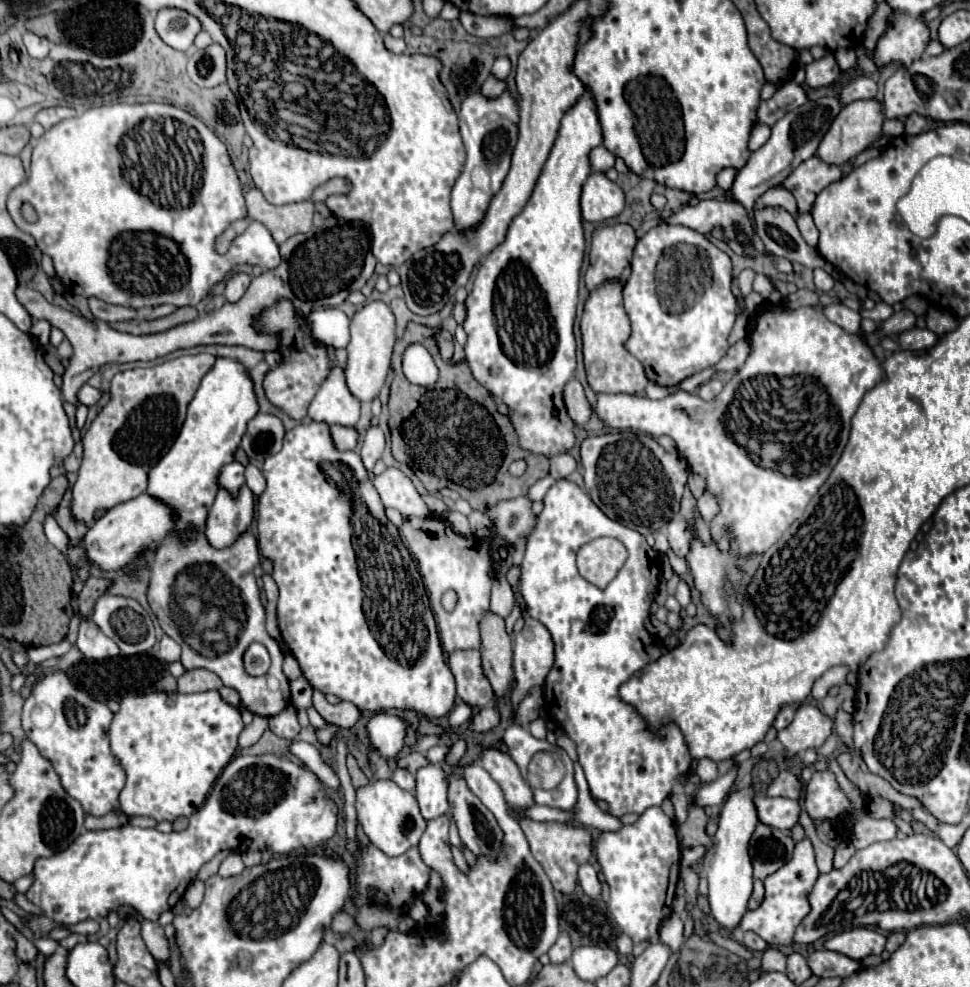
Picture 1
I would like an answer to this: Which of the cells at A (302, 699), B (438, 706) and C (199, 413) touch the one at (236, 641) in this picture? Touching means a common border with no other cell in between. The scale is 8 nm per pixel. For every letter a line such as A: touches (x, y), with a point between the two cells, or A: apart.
A: touches (289, 691)
B: touches (257, 546)
C: touches (182, 539)

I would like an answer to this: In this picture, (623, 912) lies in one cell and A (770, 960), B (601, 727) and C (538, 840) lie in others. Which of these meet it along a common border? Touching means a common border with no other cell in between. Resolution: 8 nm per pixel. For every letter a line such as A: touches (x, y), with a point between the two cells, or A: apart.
A: apart
B: touches (648, 808)
C: touches (594, 849)

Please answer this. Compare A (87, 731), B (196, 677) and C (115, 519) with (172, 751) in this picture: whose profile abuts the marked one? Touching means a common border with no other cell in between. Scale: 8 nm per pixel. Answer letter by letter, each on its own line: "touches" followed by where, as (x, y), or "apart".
A: touches (118, 760)
B: touches (197, 692)
C: apart

